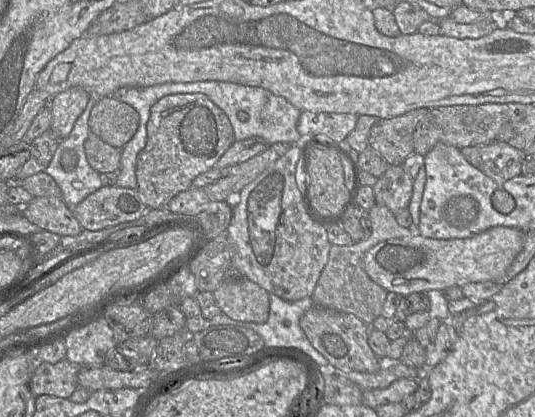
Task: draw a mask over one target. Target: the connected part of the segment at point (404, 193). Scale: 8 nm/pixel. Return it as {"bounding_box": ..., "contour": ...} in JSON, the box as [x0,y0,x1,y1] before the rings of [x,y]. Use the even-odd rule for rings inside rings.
{"bounding_box":[373,165,413,214],"contour":[[[389,165],[373,186],[375,205],[383,205],[394,214],[408,208],[413,194],[413,180],[402,165]]]}

